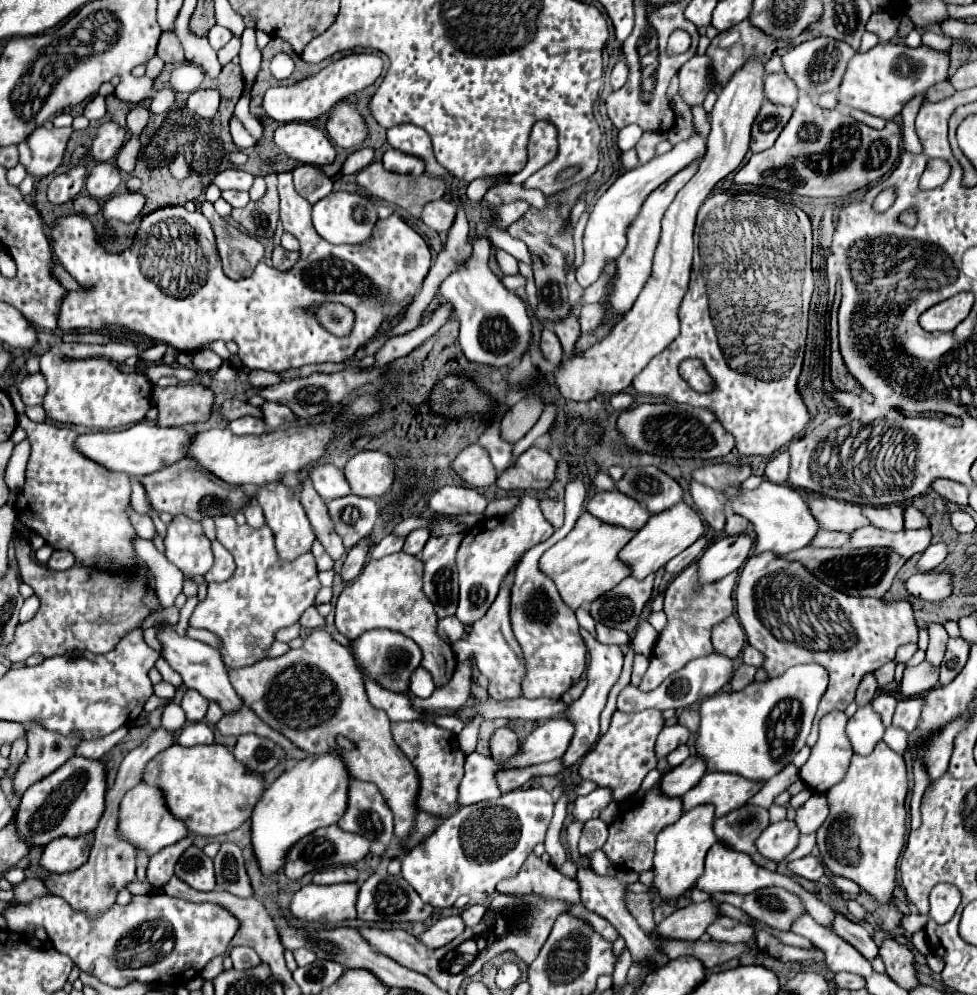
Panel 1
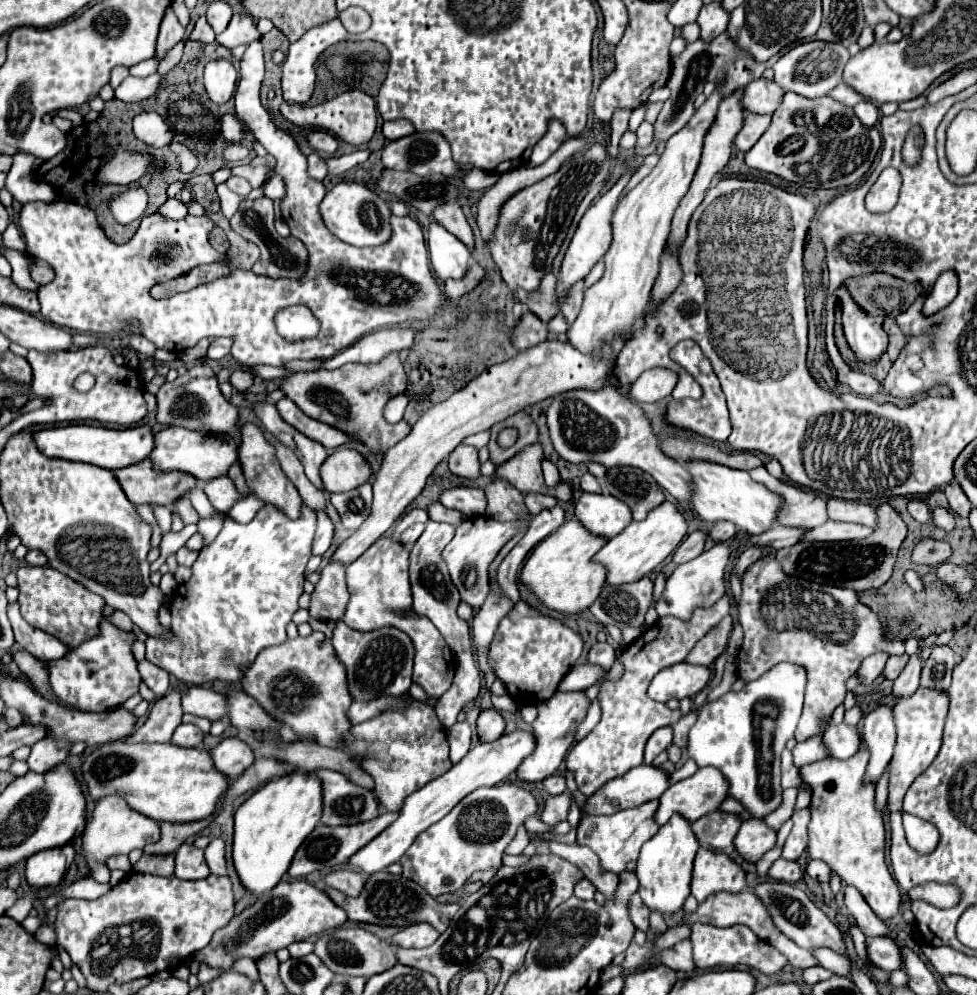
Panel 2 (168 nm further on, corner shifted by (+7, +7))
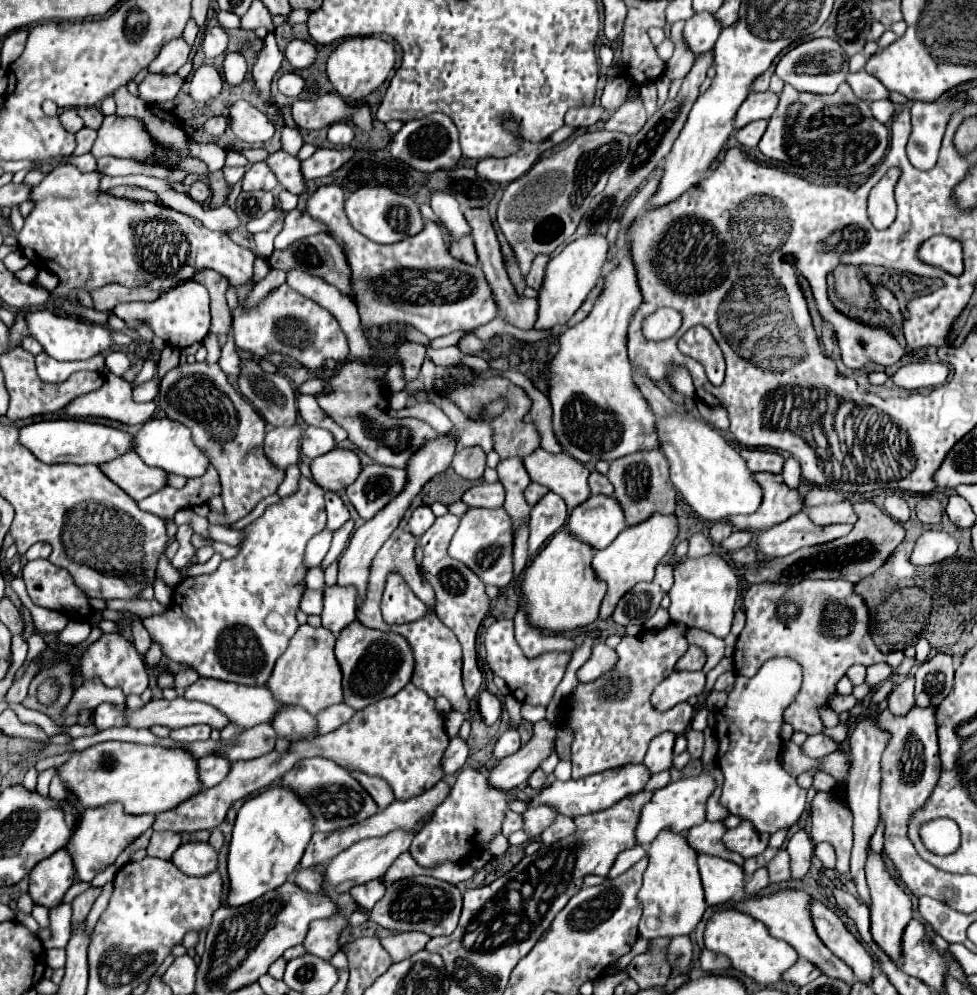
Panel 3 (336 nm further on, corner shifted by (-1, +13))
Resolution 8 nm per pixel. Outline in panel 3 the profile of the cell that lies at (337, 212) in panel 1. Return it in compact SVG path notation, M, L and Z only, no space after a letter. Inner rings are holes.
M363 186L363 188L359 188L357 192L353 192L345 200L345 210L347 210L347 216L353 224L353 228L377 244L401 242L409 236L415 236L425 226L425 220L419 212L419 204L413 198L397 194L385 186Z

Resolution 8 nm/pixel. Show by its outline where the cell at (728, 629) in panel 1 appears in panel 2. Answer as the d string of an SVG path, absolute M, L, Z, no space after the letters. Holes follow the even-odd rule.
M727 614L723 618L721 624L717 624L717 628L713 628L709 634L705 634L697 646L689 652L689 656L685 658L685 662L691 664L703 664L703 666L711 666L719 654L723 654L723 650L727 648L729 642L729 634L733 630L733 616Z

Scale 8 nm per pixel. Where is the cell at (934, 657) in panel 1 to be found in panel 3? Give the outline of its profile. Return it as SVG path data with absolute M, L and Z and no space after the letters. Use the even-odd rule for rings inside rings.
M905 678L901 684L897 684L893 688L893 692L887 696L889 712L895 712L895 716L905 716L909 712L909 708L913 708L913 704L915 704L913 690L915 690L913 678Z

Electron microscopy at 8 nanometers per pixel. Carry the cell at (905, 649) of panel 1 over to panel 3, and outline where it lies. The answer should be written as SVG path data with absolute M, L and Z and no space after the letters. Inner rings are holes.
M853 664L853 666L847 670L845 676L853 682L853 686L863 684L863 682L865 682L865 666L861 666L861 664Z

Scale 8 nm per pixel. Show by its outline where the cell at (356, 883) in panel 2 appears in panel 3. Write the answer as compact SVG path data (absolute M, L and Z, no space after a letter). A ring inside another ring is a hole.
M371 880L369 884L351 888L351 896L357 900L361 910L369 912L377 904L377 900L381 900L381 896L385 896L385 886L381 884L381 880Z

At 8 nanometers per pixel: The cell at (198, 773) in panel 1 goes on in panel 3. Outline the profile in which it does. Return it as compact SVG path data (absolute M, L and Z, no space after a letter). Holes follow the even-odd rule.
M101 742L75 752L57 768L57 776L83 808L101 808L111 802L121 802L129 814L171 810L203 788L197 778L197 760L189 752L127 742Z

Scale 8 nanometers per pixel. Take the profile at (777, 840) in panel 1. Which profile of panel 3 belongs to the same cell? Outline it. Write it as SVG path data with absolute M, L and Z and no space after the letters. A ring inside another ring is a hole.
M741 822L737 828L727 830L723 836L725 848L741 854L743 858L761 854L767 848L767 840L769 840L769 834L759 834L749 822Z

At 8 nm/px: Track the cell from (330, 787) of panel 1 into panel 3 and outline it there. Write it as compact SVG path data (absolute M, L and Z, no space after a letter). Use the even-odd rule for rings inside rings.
M277 786L249 798L237 812L233 826L227 872L229 872L229 894L225 898L227 906L243 906L269 890L279 888L287 876L297 868L305 846L313 836L313 820L307 806L293 796L291 790Z

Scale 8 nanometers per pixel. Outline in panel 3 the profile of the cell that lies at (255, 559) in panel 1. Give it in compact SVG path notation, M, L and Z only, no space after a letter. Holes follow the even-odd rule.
M301 478L299 482L299 490L293 494L293 496L287 496L287 498L281 498L279 504L271 506L265 510L265 514L261 518L257 518L253 524L249 524L245 528L245 540L241 544L241 552L231 558L231 560L223 560L219 564L219 568L213 572L213 574L203 574L203 576L191 576L191 578L185 578L181 584L177 584L173 588L173 600L171 600L171 606L163 612L163 614L155 614L155 616L149 616L143 620L145 628L149 630L151 638L155 642L161 644L161 650L165 656L169 656L171 660L183 664L183 666L191 666L191 668L197 668L199 676L205 676L205 678L217 678L217 680L225 680L225 682L235 682L235 684L243 684L243 686L265 686L271 672L273 672L273 666L277 662L277 658L285 652L287 644L289 644L289 638L295 634L297 630L297 620L295 620L295 612L299 610L299 602L301 602L301 596L305 592L305 574L307 574L307 568L303 566L303 552L305 552L305 546L307 542L311 540L311 536L315 536L317 532L321 532L325 528L325 492L313 484L309 478Z

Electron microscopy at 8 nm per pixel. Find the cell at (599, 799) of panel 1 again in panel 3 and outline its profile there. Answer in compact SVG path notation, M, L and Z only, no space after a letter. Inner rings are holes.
M529 808L525 814L523 814L523 830L529 838L535 838L539 836L549 824L553 824L557 812L553 808Z

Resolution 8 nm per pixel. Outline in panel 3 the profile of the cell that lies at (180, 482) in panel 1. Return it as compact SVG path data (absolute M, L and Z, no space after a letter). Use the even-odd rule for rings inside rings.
M125 452L123 456L99 466L109 480L113 480L121 490L125 490L135 502L157 492L167 484L167 474L161 468L151 468L135 452Z

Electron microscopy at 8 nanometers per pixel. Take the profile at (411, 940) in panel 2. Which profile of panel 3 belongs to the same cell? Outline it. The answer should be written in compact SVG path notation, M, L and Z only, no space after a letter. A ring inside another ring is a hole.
M403 932L403 934L391 934L387 938L381 938L381 946L389 952L393 962L401 962L413 956L415 952L423 950L429 940L431 938L423 932Z

